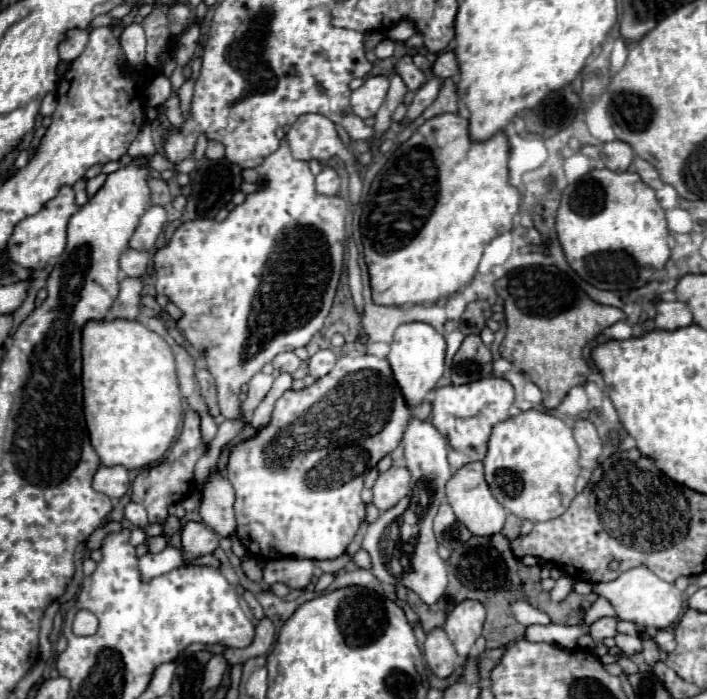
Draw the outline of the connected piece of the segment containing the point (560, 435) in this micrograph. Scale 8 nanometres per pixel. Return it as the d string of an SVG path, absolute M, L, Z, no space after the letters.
M525 410L493 426L483 466L497 502L511 514L531 522L553 520L569 508L581 470L573 430L561 418L539 410Z

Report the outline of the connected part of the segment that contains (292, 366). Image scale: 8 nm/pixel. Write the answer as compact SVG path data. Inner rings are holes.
M283 352L283 354L273 358L273 368L281 370L281 372L291 372L293 374L299 368L299 364L301 364L301 360L293 352Z

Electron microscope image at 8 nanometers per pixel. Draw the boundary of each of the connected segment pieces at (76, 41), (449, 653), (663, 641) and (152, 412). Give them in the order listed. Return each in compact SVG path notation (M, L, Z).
M67 30L65 32L65 38L61 40L59 44L59 58L63 62L73 62L81 52L83 52L83 46L87 44L87 38L89 38L89 32L87 30Z
M435 628L427 634L423 652L425 652L425 660L429 664L429 670L437 678L449 678L455 672L457 654L455 654L451 640L443 632L443 628Z
M665 628L665 630L657 630L657 634L655 634L655 638L653 638L655 642L657 642L657 646L663 650L663 652L673 652L675 650L675 634L673 634L673 630L671 628Z
M87 322L83 328L83 412L103 466L139 470L161 462L183 420L171 346L141 322Z

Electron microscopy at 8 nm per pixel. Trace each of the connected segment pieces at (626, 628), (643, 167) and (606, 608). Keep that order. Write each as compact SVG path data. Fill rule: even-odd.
M623 620L619 622L617 630L623 632L623 634L629 634L629 636L641 636L641 638L651 638L651 636L655 634L655 630L649 630L649 634L643 634L643 632L637 630L637 626L635 626L633 622L623 622Z
M635 158L633 164L631 164L631 168L633 168L633 172L637 172L637 174L641 176L641 180L643 180L647 186L651 186L651 188L655 188L655 190L659 190L659 186L663 186L663 182L661 182L655 166L649 164L647 160Z
M599 598L597 604L593 604L593 606L587 610L585 620L583 620L583 624L581 624L581 630L583 630L585 634L589 634L591 624L597 622L599 618L605 618L605 616L615 616L615 610L613 610L613 606L611 606L605 598Z

